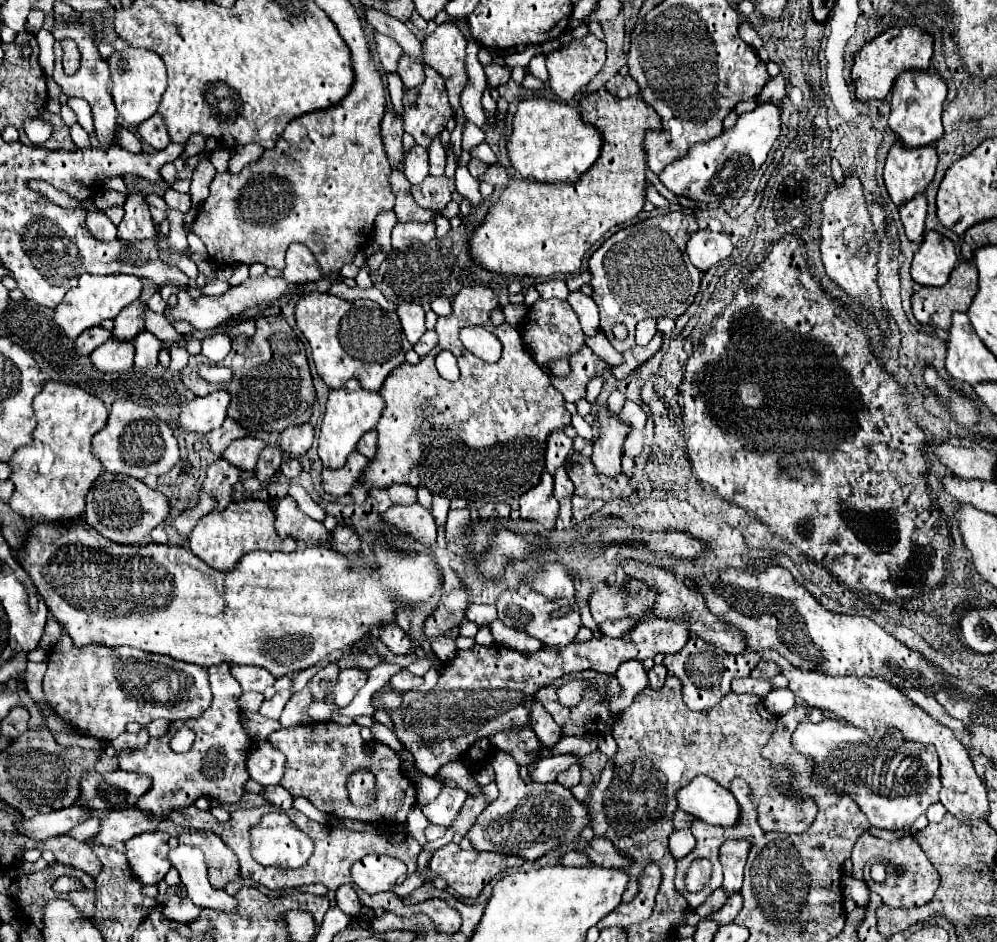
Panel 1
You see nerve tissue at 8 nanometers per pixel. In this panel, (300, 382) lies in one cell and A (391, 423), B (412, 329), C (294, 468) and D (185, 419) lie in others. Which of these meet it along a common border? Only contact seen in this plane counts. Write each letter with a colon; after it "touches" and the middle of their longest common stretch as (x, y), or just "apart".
A: apart
B: apart
C: apart
D: touches (217, 390)

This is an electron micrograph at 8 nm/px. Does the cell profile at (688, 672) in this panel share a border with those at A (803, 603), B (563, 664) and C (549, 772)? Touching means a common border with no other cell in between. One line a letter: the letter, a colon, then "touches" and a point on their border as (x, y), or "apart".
A: touches (754, 650)
B: touches (680, 649)
C: apart

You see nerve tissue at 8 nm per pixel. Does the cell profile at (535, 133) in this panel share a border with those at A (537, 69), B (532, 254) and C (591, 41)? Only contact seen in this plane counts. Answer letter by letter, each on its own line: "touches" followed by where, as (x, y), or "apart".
A: apart
B: touches (587, 170)
C: touches (560, 100)

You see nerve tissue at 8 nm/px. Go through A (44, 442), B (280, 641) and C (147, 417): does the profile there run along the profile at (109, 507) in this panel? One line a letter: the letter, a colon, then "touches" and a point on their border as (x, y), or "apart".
A: touches (88, 491)
B: touches (108, 538)
C: touches (122, 474)

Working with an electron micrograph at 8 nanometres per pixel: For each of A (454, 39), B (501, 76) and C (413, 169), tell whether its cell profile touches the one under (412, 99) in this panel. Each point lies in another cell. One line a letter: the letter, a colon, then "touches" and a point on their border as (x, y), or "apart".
A: touches (444, 86)
B: apart
C: touches (421, 146)

